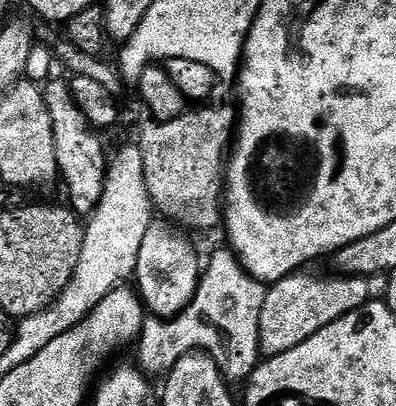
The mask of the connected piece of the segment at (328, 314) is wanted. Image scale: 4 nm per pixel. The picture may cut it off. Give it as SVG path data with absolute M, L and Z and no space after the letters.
M293 274L291 276L287 276L286 278L282 278L281 280L276 281L275 284L271 285L265 291L264 294L264 305L262 306L262 318L258 322L258 334L260 335L260 351L263 353L265 357L277 356L278 354L282 354L286 350L294 350L294 346L298 346L299 344L307 344L311 341L312 336L314 334L318 334L322 329L326 326L330 326L330 322L334 322L338 318L342 318L346 314L350 314L354 310L358 310L364 304L367 304L369 301L369 296L367 292L367 284L368 281L365 277L362 276L341 276L339 274L332 274L332 277L329 280L319 280L316 276L300 276L304 274Z

